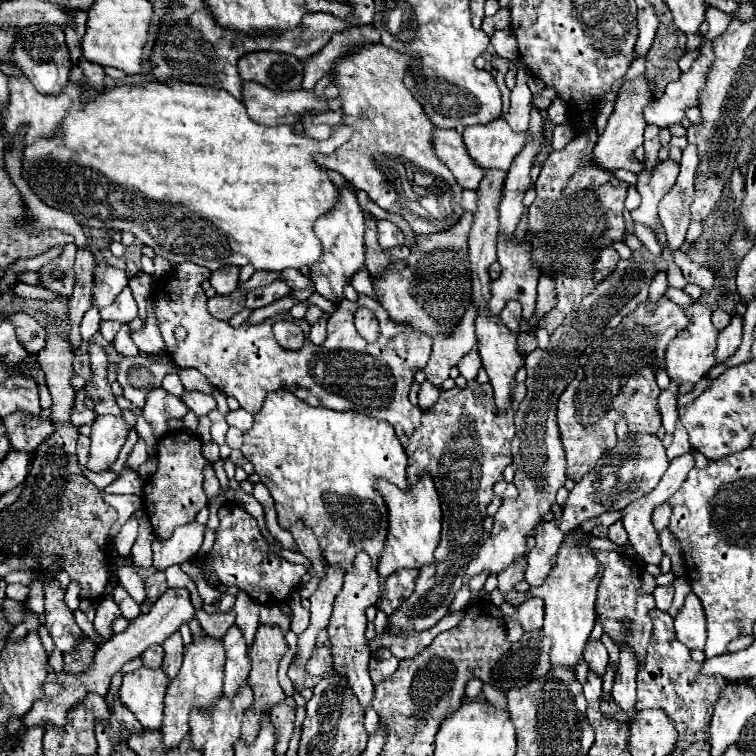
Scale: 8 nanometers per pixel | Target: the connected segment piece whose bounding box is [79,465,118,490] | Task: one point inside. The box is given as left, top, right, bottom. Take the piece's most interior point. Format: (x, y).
(101, 480)

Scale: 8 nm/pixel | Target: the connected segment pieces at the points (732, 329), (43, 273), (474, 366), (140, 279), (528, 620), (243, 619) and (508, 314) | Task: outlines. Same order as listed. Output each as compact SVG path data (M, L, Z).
M734 316L730 324L718 334L718 348L714 352L714 356L718 356L718 364L734 356L734 352L740 346L740 340L742 340L742 318Z
M64 246L60 256L56 256L38 270L38 286L56 292L62 298L68 298L74 288L74 256L76 246Z
M472 348L472 350L460 360L458 370L460 370L460 376L464 376L466 380L474 380L476 374L478 374L478 370L480 370L480 366L482 366L482 360L480 360L480 356L478 356L478 350Z
M140 272L140 274L130 278L129 287L132 288L134 300L138 302L138 308L140 308L138 318L142 320L142 324L146 324L146 302L152 294L152 288L154 288L154 276L150 276L146 272Z
M528 598L524 604L520 604L518 608L510 606L508 602L504 602L500 606L500 610L504 612L504 618L506 622L508 620L518 620L524 628L524 632L530 632L530 630L538 630L542 628L542 622L544 622L544 604L542 604L542 598Z
M238 590L236 604L234 604L236 626L242 630L248 644L252 644L252 638L254 638L256 628L260 624L258 622L258 608L260 608L260 604L256 600L250 600L250 596L246 596L242 590Z
M510 300L510 302L506 304L506 308L502 310L502 314L500 314L500 320L502 320L512 332L518 332L520 318L522 318L522 306L518 304L518 300Z

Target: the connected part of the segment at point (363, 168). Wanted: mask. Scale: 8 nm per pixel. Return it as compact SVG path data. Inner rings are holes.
M368 44L336 58L330 74L332 74L332 82L342 88L342 92L338 94L342 124L352 126L354 132L344 146L340 146L328 156L318 154L314 160L324 168L340 172L346 180L354 184L354 188L364 190L370 196L370 200L380 208L402 214L410 222L416 234L434 234L454 226L460 220L464 212L460 206L462 188L458 186L454 174L436 158L432 148L434 124L430 122L422 106L412 98L410 90L402 82L406 68L410 64L412 64L412 58L408 54L386 48L384 44ZM404 172L410 174L410 180L408 178L400 180L400 174Z

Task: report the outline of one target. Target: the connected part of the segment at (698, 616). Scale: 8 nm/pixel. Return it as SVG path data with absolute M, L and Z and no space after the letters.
M690 592L684 600L684 606L674 616L676 638L684 642L690 650L704 650L706 644L706 618L702 604L694 592Z

